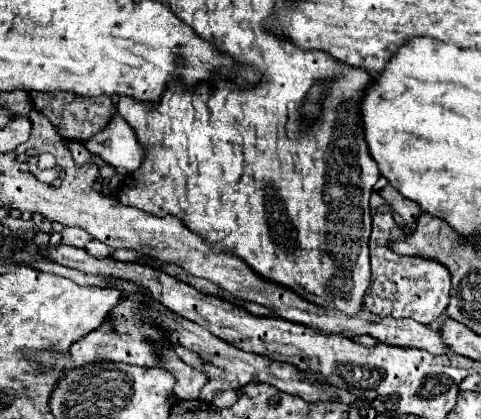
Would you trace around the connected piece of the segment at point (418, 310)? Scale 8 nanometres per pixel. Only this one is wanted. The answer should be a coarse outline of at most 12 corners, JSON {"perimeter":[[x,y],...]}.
{"perimeter":[[387,250],[363,304],[431,324],[447,310],[441,262]]}

